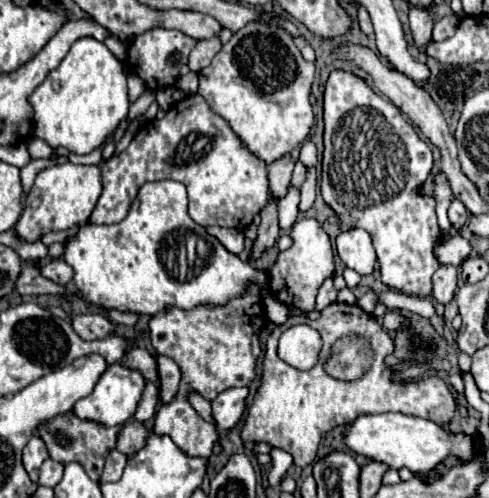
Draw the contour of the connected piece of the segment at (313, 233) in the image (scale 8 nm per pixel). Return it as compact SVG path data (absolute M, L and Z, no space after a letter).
M302 218L298 220L290 230L292 246L278 254L274 266L270 268L270 290L272 294L288 306L300 308L302 312L310 312L316 306L316 294L326 278L332 278L336 272L334 264L334 250L330 244L328 234L314 218Z

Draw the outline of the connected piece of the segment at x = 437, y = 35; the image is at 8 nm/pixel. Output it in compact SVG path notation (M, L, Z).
M444 16L444 18L440 18L436 22L436 26L434 26L432 38L434 40L446 40L446 38L450 38L456 32L456 24L458 24L456 16Z

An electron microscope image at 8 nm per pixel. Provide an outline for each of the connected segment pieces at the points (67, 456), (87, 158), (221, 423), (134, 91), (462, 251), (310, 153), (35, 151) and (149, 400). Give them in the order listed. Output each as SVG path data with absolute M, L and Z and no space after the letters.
M72 410L66 414L58 414L52 420L40 424L36 428L36 436L40 436L48 448L48 454L52 460L58 460L62 464L68 462L80 462L82 468L86 470L86 474L98 482L102 476L102 468L104 468L104 456L116 446L116 436L118 436L120 428L114 426L104 426L92 420L80 420Z
M111 134L106 142L100 146L100 148L97 148L93 152L91 152L88 155L76 155L74 153L70 153L68 155L68 159L73 164L82 164L82 165L98 165L102 161L102 150L104 146L111 142L114 138L114 134Z
M228 388L218 394L216 400L212 400L212 412L216 418L218 432L230 430L240 422L242 414L246 412L248 394L248 388Z
M136 74L128 76L128 96L130 96L130 102L134 102L144 92L144 88L146 88L146 84Z
M460 234L443 240L434 249L434 254L438 261L442 264L452 264L458 266L468 257L472 247L470 243Z
M304 142L302 150L300 150L300 162L310 168L316 164L316 146L312 142Z
M32 138L26 142L26 148L30 152L30 158L50 158L54 154L54 150L40 138Z
M151 382L146 383L134 419L143 423L154 417L158 400L159 392L157 387Z

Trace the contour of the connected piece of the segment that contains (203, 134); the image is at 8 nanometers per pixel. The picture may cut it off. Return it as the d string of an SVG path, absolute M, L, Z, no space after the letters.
M200 94L186 96L186 100L172 106L162 120L146 124L124 152L102 162L104 190L90 222L120 222L128 214L142 184L166 178L186 186L190 200L188 214L200 226L244 230L268 200L268 164L244 148L244 142L232 132L230 124L212 112Z

